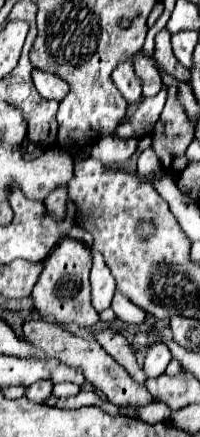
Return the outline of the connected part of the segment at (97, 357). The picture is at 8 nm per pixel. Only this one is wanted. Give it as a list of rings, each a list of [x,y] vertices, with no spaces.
[[[33,319],[33,321],[27,321],[23,325],[23,335],[25,339],[39,347],[47,357],[55,357],[59,359],[61,363],[69,365],[69,367],[75,367],[75,369],[81,369],[83,375],[87,377],[89,383],[93,383],[97,389],[101,389],[107,399],[125,409],[125,407],[143,407],[147,403],[151,403],[151,395],[149,391],[143,387],[143,385],[137,385],[129,373],[95,341],[95,339],[83,339],[83,337],[77,337],[73,333],[69,333],[67,329],[63,329],[61,325],[57,323],[47,323],[43,319]]]

